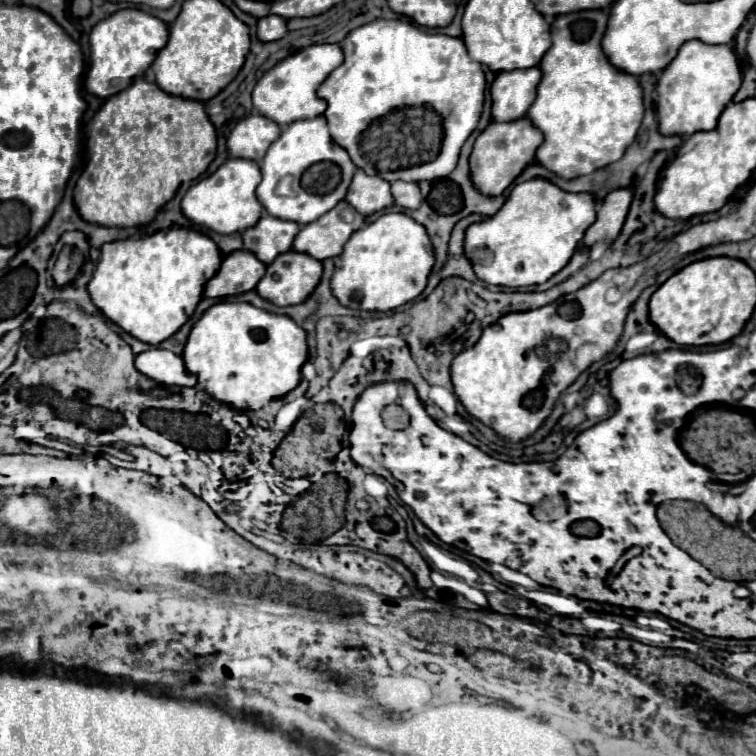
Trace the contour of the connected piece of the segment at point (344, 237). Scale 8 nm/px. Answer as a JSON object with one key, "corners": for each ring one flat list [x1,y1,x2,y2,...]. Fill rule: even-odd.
{"corners":[[346,200,338,202,318,220,302,226,294,238,294,250,310,254,316,260,340,256,352,232,364,228,364,216]]}

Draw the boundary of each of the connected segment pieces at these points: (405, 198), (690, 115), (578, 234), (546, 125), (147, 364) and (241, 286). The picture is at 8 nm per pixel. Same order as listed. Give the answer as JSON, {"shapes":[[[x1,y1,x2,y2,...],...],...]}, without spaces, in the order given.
{"shapes":[[[402,180,392,182,392,196,398,206,410,208,410,210,420,208,420,202,422,202,420,188,418,184,412,184,412,182,402,182]],[[700,40,684,42,656,85,658,132,664,136,690,136,716,128,718,116,741,84,742,70,732,46,704,44]],[[534,178,518,184,498,214,466,230,464,250,476,276,486,284,508,288,542,284,568,264,594,220,592,194,564,192,542,178]],[[604,10,572,12,558,16,552,22,552,46,540,62,542,80,538,84,538,96,526,114,544,134,544,142,536,152,538,164,566,180,592,174,594,170,620,160,626,148,634,142,644,116,642,88,638,78,614,68,600,48,606,22,608,14]],[[152,348,148,352,138,354,136,370,162,386,186,388,186,386,196,384,196,376,184,368,182,358,170,350,162,350,162,348]],[[248,250,232,252,224,258,216,276,206,284,204,296,208,298,226,298,232,294,250,292,256,288,264,276,266,266,252,256]]]}

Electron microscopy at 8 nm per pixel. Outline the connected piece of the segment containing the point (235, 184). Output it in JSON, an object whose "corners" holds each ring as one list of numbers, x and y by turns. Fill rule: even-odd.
{"corners":[[228,158,214,174,194,182,188,188,182,198,182,212,194,224,218,234,244,232,244,228,250,228,262,216,262,204,256,198,256,186,260,180,260,168,254,160]]}

